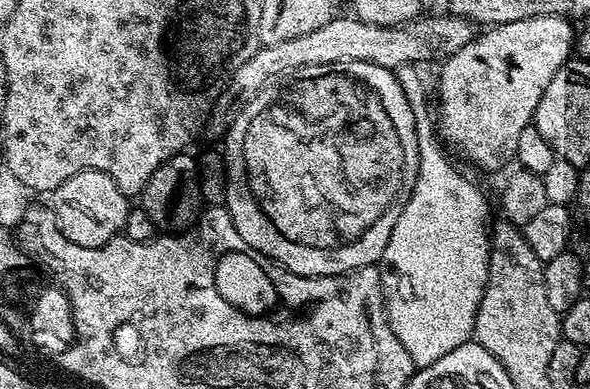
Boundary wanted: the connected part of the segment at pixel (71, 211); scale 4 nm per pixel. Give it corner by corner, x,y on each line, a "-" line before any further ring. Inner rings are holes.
84,170
71,176
57,187
52,195
52,213
57,220
57,230
66,243
75,246
105,246
124,231
125,221
131,209
130,199
117,187
115,180
98,170

